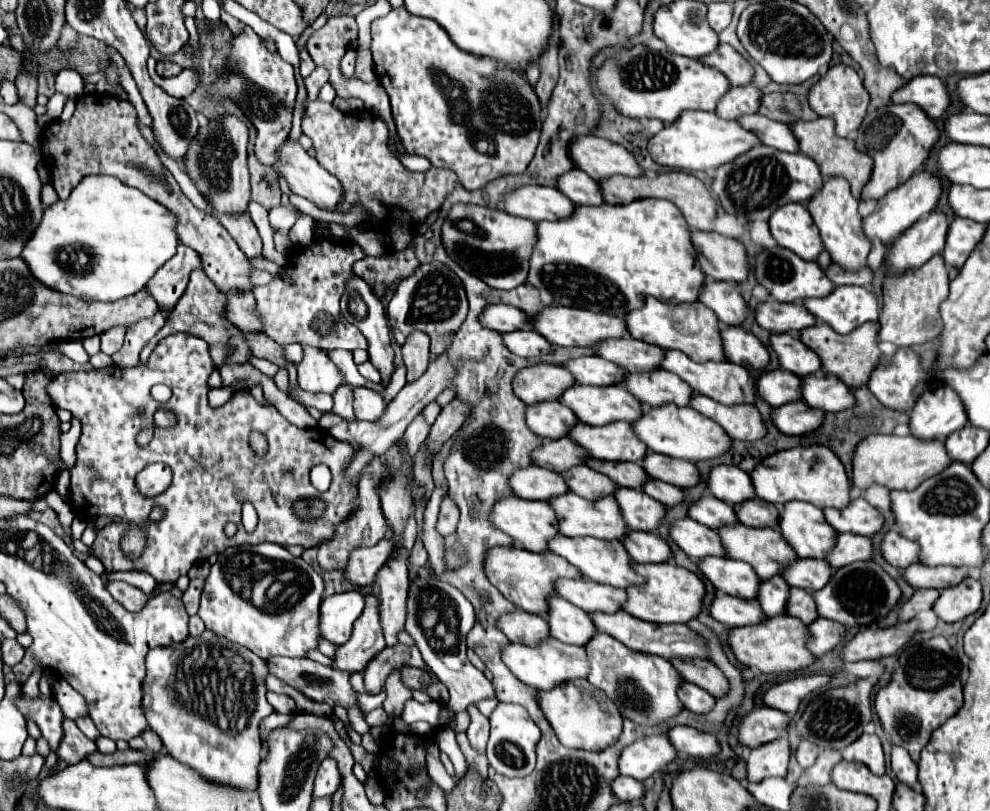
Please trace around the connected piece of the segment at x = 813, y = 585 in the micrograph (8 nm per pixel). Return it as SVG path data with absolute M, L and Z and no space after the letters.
M799 558L783 570L783 578L787 580L789 586L803 588L807 592L815 592L829 582L831 572L833 572L833 568L829 566L827 560L803 560L803 558Z

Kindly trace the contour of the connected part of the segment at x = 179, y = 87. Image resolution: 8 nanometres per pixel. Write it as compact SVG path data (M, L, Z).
M149 58L149 74L151 74L153 82L155 82L157 86L161 86L163 90L167 90L171 96L185 98L185 96L189 96L189 94L199 86L201 76L199 76L199 72L195 72L193 68L183 70L179 76L163 78L163 76L159 76L159 74L157 74L155 66L157 66L157 60L155 60L155 58Z

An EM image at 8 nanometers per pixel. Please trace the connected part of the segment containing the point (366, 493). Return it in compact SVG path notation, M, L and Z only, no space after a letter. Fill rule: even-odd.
M365 476L359 482L359 498L357 498L355 512L351 514L351 518L347 518L347 522L337 526L337 532L335 532L335 536L331 540L327 540L327 542L323 542L319 546L317 562L319 562L321 570L327 570L327 572L331 572L331 570L345 570L349 554L355 548L375 546L381 538L385 538L385 534L387 534L387 524L385 524L385 518L383 518L383 512L381 512L381 502L379 502L377 488L375 488L373 480L369 476Z

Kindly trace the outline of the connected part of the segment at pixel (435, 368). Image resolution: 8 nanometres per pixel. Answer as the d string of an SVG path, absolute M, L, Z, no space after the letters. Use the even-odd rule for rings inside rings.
M441 354L435 362L429 364L429 370L427 370L417 382L407 384L407 386L395 396L395 400L389 402L387 414L383 414L383 418L381 418L379 422L359 422L359 420L347 422L347 420L339 418L337 414L323 414L323 416L319 418L319 426L321 426L321 428L327 428L337 440L345 440L345 442L349 442L349 444L355 446L355 448L363 448L361 454L359 454L359 456L355 458L355 462L351 464L349 476L355 476L355 474L365 466L365 462L367 462L373 454L385 454L389 448L393 448L393 446L397 444L397 440L405 434L405 430L407 430L407 426L411 424L411 420L419 414L419 410L423 410L431 400L435 400L435 398L449 386L451 378L455 378L455 374L457 374L457 370L455 370L453 364L447 360L447 354Z

